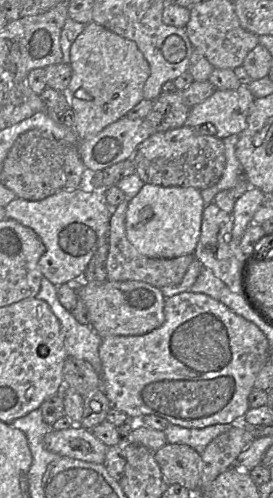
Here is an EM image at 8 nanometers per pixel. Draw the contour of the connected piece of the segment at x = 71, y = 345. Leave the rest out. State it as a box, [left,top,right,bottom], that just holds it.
[37,277,102,373]

